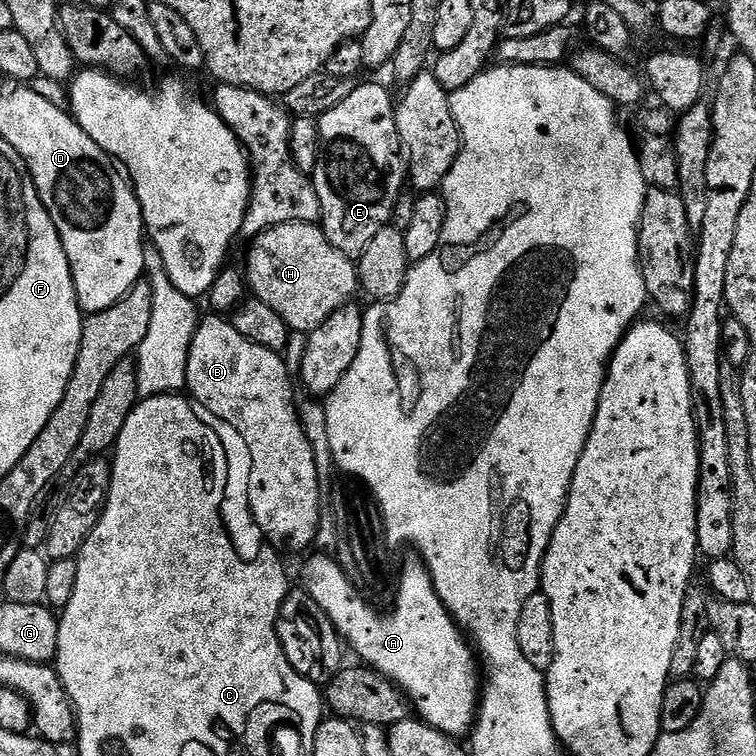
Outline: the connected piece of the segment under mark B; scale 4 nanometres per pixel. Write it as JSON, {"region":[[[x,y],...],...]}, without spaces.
{"region":[[[201,319],[197,323],[188,351],[187,395],[213,421],[221,420],[222,423],[236,428],[237,434],[244,439],[244,444],[248,447],[248,460],[252,463],[252,469],[248,472],[248,508],[252,511],[252,520],[260,527],[261,534],[273,544],[269,545],[276,550],[285,548],[288,552],[307,553],[307,548],[312,548],[316,543],[322,499],[312,441],[305,425],[304,428],[300,425],[296,408],[292,405],[292,384],[288,381],[288,368],[279,351],[242,335],[229,321],[228,324],[224,321],[227,319],[216,319],[220,320]]]}

